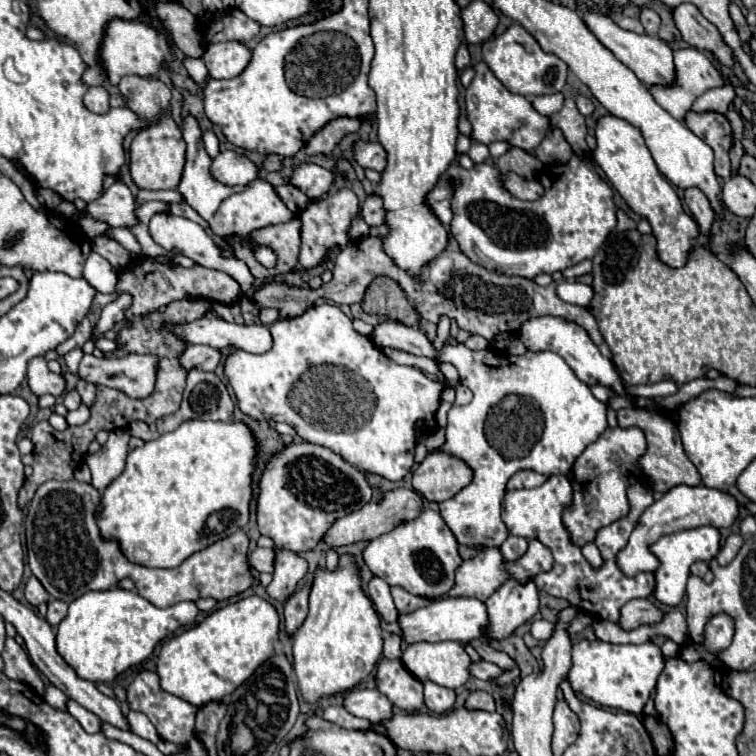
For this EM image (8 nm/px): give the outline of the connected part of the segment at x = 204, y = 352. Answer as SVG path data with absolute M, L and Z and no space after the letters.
M187 346L185 352L179 354L179 364L181 368L189 370L215 370L221 360L219 350L211 346Z

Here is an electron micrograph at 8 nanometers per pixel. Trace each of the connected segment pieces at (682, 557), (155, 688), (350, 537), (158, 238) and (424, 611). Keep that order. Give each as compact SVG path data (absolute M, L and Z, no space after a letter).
M701 526L701 528L691 528L683 532L675 532L669 536L663 536L651 546L651 552L661 560L661 566L655 572L655 598L663 604L677 606L681 602L681 596L685 592L685 584L689 578L689 566L697 560L711 560L719 554L721 550L721 532L713 526Z
M141 672L127 688L127 702L129 702L129 708L131 710L139 710L143 712L151 722L153 726L157 728L159 736L163 740L169 740L173 744L181 744L181 742L189 742L195 732L193 732L193 724L195 724L195 712L197 708L187 704L185 700L173 696L173 694L167 694L159 688L159 676L155 672Z
M397 488L387 492L381 500L377 502L369 502L367 506L363 506L359 512L347 514L343 518L339 518L323 536L325 544L329 548L339 548L339 546L349 546L355 542L369 542L385 532L389 532L397 522L403 520L413 520L419 516L419 512L423 510L423 500L415 490L407 490L407 488Z
M159 212L159 214L155 214L155 216L151 218L151 222L149 222L149 234L153 236L153 240L155 240L161 248L165 248L165 250L169 250L169 252L183 254L183 256L191 258L191 260L193 260L195 264L199 264L199 266L215 268L215 270L227 272L229 276L233 276L233 278L241 284L241 290L243 290L243 292L249 292L249 290L253 288L253 280L255 280L255 278L251 276L249 268L247 268L241 260L237 260L237 258L221 258L221 250L219 250L217 242L215 242L213 236L207 234L199 224L195 224L195 222L191 222L191 220L183 218L183 216L173 216L173 214L169 214L169 212Z
M445 598L415 612L399 614L397 624L401 628L401 638L407 644L443 642L443 640L469 642L473 638L481 638L481 628L487 624L487 608L477 598Z

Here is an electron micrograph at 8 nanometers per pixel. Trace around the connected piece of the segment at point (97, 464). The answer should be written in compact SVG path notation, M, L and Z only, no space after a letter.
M111 430L109 440L99 448L95 454L85 456L85 464L91 468L93 474L93 486L103 492L113 478L125 470L125 458L129 454L129 430Z

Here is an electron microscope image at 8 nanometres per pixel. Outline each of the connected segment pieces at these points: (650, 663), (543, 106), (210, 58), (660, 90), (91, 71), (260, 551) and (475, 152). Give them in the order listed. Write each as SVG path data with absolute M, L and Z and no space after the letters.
M575 638L573 640L573 666L567 674L567 680L571 682L571 688L577 694L583 694L597 704L621 708L633 714L641 714L647 698L655 690L657 678L663 670L665 658L657 644L645 642L645 644L609 644L601 640L585 640Z
M557 92L557 94L547 94L547 96L537 96L537 98L533 98L533 106L535 106L537 112L541 112L541 114L545 114L545 116L551 116L553 112L561 110L563 100L565 100L565 96L563 96L561 92Z
M217 42L205 48L203 62L211 78L235 78L251 60L249 48L241 42Z
M681 48L675 50L675 68L677 68L677 80L675 86L649 86L653 98L677 120L683 120L685 114L689 112L693 100L697 96L701 96L703 92L707 92L709 88L717 88L723 86L723 76L721 72L715 68L715 64L697 48Z
M95 66L95 68L87 68L85 74L83 74L83 84L87 86L101 86L105 82L105 72L101 66Z
M257 548L249 556L249 564L257 568L259 572L273 572L273 562L277 560L277 550L275 548Z
M471 142L471 150L467 152L469 158L475 162L475 164L483 164L487 158L489 158L489 148L485 144L479 144L479 142Z

